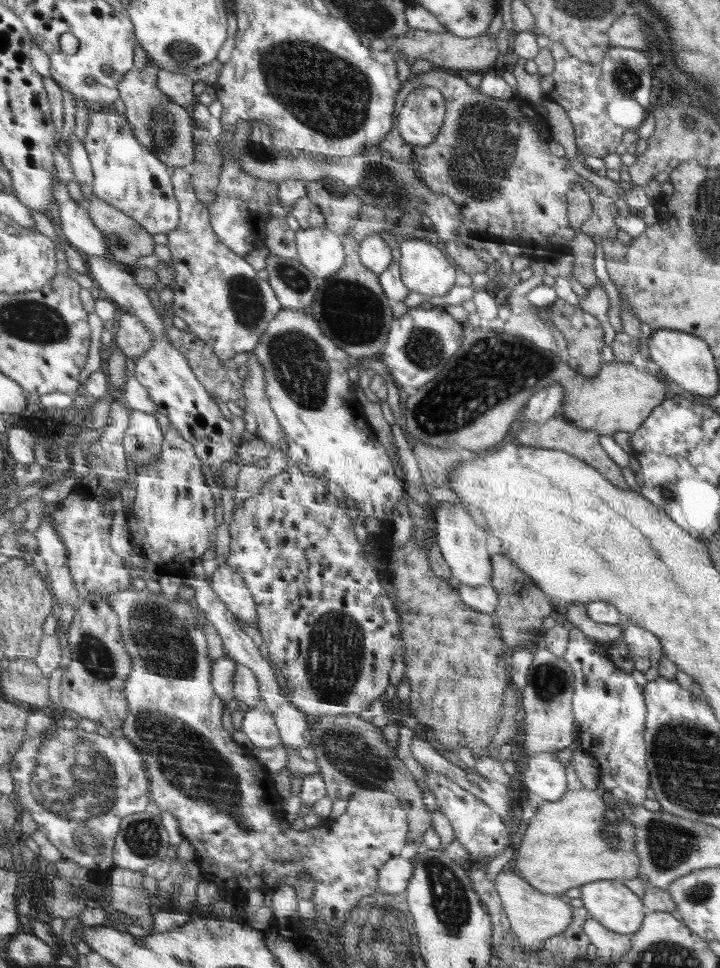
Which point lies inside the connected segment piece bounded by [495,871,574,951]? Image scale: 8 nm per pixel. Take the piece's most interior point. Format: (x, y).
(535, 917)

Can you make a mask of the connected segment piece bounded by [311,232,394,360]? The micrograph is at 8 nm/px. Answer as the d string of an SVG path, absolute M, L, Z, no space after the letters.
M348 232L342 241L346 248L346 262L334 276L326 279L325 286L318 287L311 304L313 315L323 332L352 358L360 360L379 357L394 319L392 303L379 283L379 275L367 269L359 259L359 244L356 239Z

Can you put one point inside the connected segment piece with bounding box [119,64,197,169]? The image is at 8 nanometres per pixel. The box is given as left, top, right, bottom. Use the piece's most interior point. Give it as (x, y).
(168, 129)

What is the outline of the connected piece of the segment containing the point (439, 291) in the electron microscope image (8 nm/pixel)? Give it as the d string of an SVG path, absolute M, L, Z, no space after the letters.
M402 238L399 246L401 279L411 292L444 296L454 286L454 267L431 240Z

